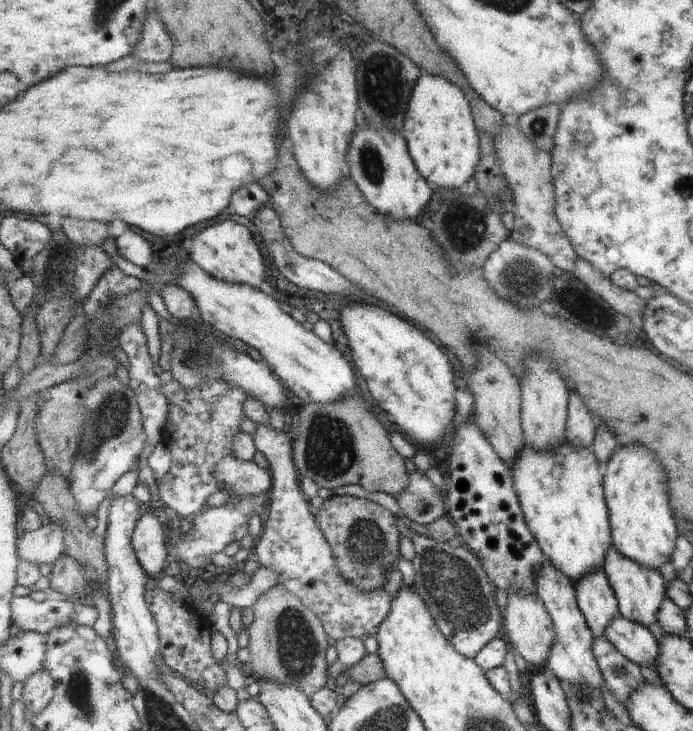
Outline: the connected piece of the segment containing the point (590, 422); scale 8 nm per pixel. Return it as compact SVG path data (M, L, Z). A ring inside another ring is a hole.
M571 394L566 432L569 445L578 445L583 449L592 450L596 440L597 424L577 394Z

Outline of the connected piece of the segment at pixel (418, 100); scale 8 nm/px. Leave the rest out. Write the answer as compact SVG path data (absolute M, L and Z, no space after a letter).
M423 74L415 86L410 108L408 118L413 116L417 124L411 128L411 132L403 134L403 139L407 142L419 173L433 182L433 186L437 184L439 188L459 192L463 186L464 191L467 182L475 176L477 164L481 162L480 132L466 94L445 77Z

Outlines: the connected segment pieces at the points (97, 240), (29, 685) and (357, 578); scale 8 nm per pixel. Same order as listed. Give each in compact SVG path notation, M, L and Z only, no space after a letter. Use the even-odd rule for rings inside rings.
M63 216L59 218L59 223L61 223L61 232L78 246L99 245L102 248L109 237L107 224L100 221L85 221Z
M40 669L33 674L24 684L22 700L26 705L27 715L40 714L55 697L57 682L51 672Z
M331 496L315 512L318 526L333 549L340 576L365 593L383 589L389 573L397 569L401 534L391 510L355 496Z

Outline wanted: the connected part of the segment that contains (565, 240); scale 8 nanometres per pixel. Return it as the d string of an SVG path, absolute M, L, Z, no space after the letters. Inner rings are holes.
M510 119L502 134L494 138L494 144L500 168L515 200L510 238L545 254L554 262L557 270L575 274L579 256L555 213L558 195L554 186L552 156L544 150L539 151L535 144L523 136L513 119Z

